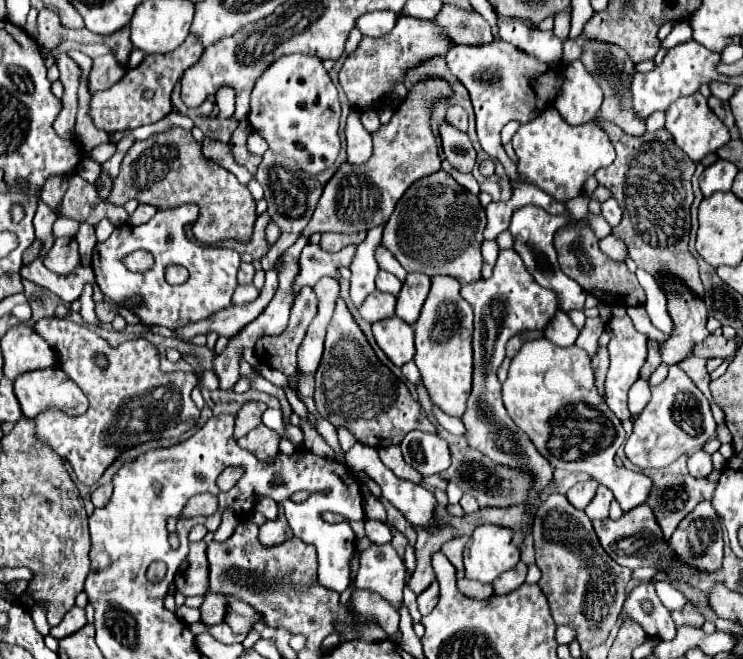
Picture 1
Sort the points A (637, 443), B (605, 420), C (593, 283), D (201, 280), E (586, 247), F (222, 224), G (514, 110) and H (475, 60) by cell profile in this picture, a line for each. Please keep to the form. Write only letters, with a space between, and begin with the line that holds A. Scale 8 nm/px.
A
B
C E
D
F
G H

